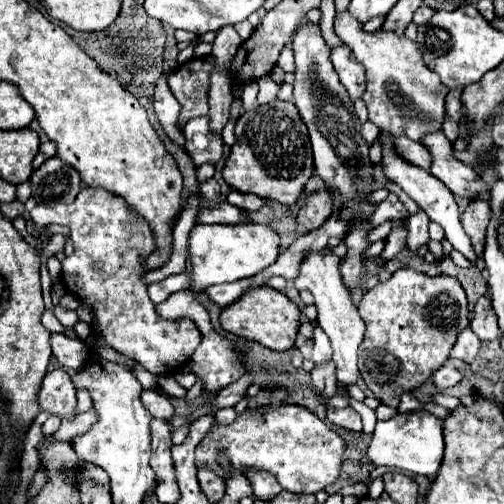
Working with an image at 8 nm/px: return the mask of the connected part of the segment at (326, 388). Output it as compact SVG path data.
M323 364L323 366L315 366L311 372L311 380L313 380L313 388L317 390L319 396L323 398L333 398L337 396L337 378L335 378L335 364Z

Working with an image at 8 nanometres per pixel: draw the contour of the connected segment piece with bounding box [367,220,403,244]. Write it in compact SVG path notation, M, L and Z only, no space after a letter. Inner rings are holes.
M401 220L386 221L380 226L372 229L368 235L367 239L372 244L378 240L386 239L393 228L402 226Z

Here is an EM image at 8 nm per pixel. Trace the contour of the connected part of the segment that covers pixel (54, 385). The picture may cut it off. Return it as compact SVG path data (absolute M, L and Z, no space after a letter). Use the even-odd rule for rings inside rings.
M53 368L47 372L41 392L39 404L45 412L59 418L75 418L75 388L71 386L71 376L63 368Z

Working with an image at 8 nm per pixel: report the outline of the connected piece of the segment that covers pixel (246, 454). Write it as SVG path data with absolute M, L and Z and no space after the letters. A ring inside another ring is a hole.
M279 404L263 408L247 408L237 414L233 424L215 424L195 450L197 468L209 468L223 480L229 472L221 468L219 454L225 454L237 472L247 468L265 470L277 478L283 490L297 494L315 494L333 484L341 472L345 442L323 420L311 416L305 406Z

